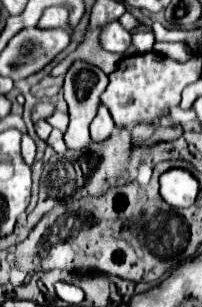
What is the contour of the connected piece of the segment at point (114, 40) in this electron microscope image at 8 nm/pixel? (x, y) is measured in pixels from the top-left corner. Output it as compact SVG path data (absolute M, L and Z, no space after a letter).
M110 23L104 29L102 37L102 47L108 51L128 51L128 47L132 45L132 35L120 27L120 23Z

